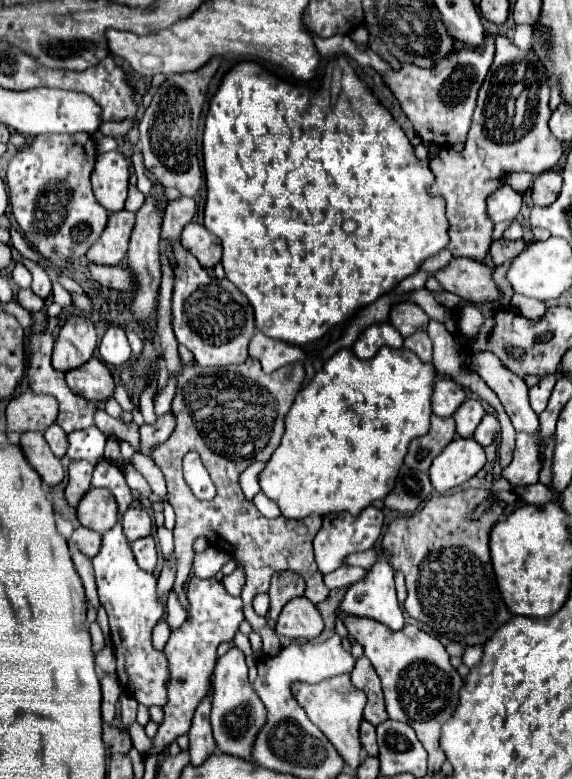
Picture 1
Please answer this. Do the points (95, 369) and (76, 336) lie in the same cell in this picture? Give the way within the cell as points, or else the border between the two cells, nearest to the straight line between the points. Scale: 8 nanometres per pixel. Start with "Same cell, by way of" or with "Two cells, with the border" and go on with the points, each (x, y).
Two cells, with the border (65, 373), (73, 370), (73, 368), (78, 368), (97, 354)

